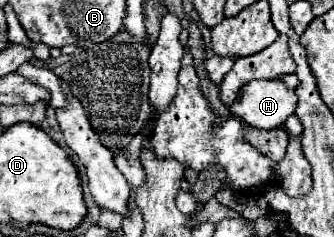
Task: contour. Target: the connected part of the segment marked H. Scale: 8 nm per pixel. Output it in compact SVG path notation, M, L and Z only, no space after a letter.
M250 81L246 89L240 89L230 113L256 129L276 129L294 113L296 105L296 93L284 81Z

